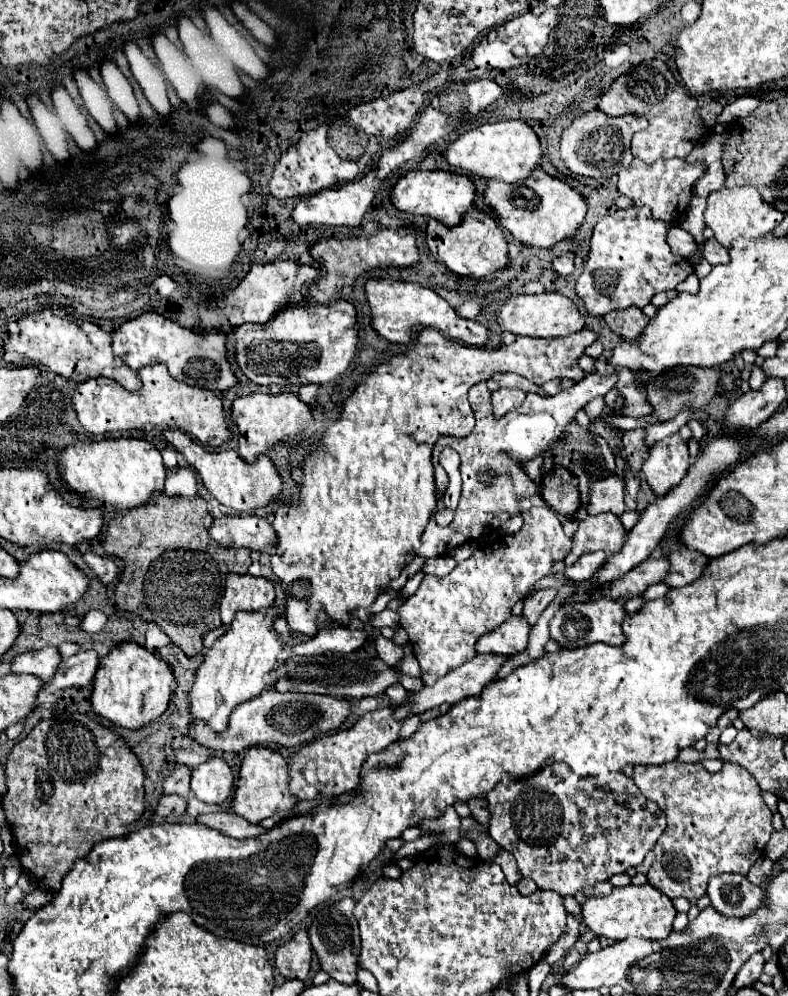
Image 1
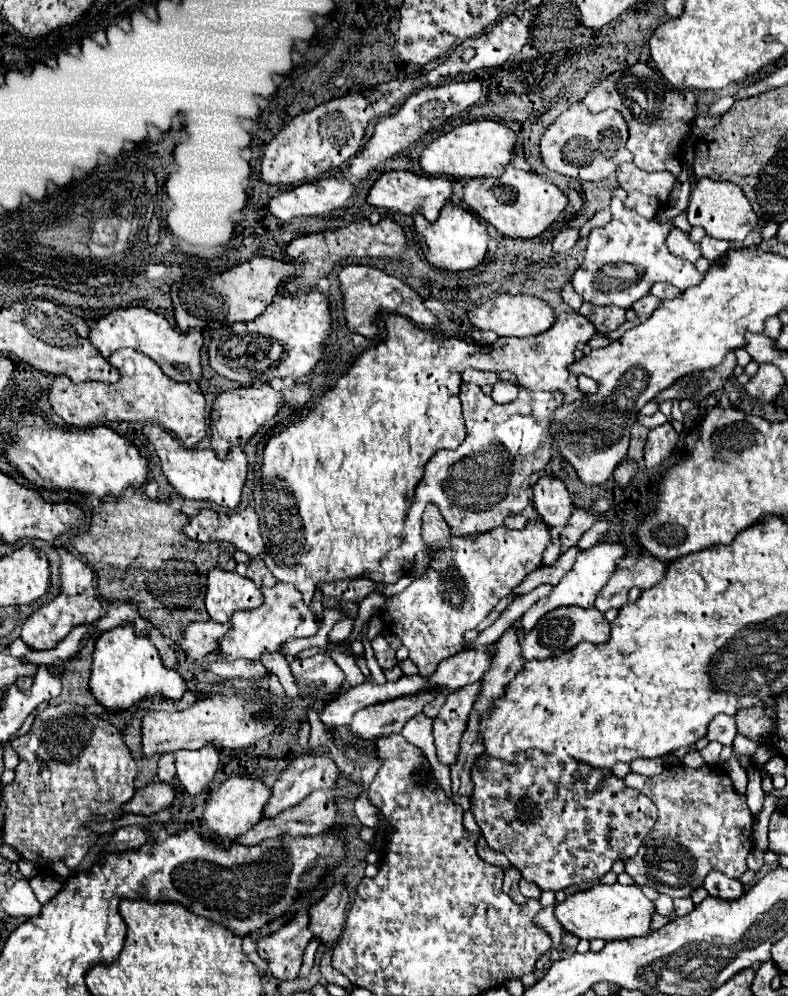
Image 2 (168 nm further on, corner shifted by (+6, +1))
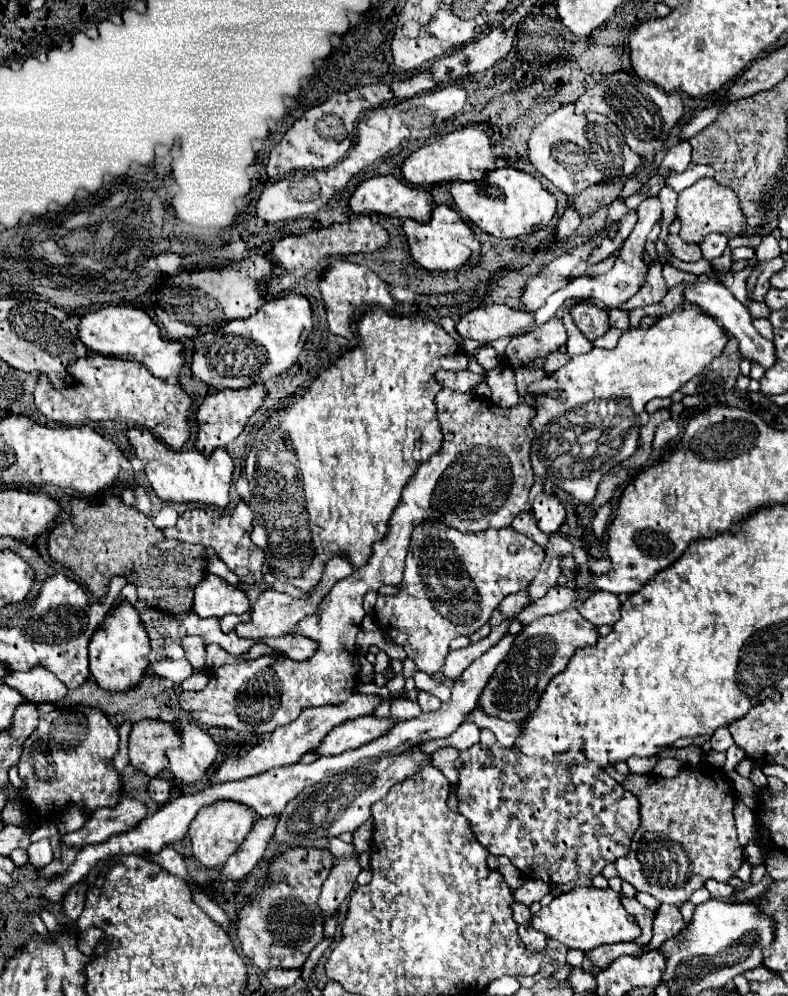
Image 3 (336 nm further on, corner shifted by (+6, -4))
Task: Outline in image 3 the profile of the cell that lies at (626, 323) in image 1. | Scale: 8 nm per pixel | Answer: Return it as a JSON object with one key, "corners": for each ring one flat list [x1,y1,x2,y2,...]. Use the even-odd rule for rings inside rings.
{"corners":[[576,303,572,307,572,319,588,341,594,341,610,329,608,311,598,309,594,303]]}

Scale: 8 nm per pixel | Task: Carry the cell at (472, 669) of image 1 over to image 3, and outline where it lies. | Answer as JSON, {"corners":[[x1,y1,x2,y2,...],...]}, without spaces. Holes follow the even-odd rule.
{"corners":[[374,715,368,717,356,717,352,721,344,721,344,725,338,725,324,737,324,741,314,749,318,757,322,755,340,755,342,751,356,749,366,745,368,741,374,741,376,737,388,733,392,729,392,721,388,719,376,719]]}

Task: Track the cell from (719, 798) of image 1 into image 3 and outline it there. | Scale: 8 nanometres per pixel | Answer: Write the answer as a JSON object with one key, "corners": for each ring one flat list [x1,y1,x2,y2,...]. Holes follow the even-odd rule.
{"corners":[[700,763,700,765,684,765,684,769,672,777,658,777,658,775,646,775,646,777,626,777,622,787,632,787,632,793,640,801,640,827,632,837,630,853,626,857,620,857,614,861,618,875,626,879,636,891,646,891,654,895,660,903,684,903,690,899,690,895,700,889,706,879,716,881,728,881,734,877,734,873,742,865,742,847,736,837,736,825,734,825,734,793,728,781,722,777,722,769,710,769,712,765]]}

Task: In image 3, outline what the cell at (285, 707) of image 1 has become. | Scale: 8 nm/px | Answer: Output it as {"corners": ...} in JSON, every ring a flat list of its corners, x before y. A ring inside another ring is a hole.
{"corners":[[144,719,132,725,128,737,128,757,134,769,140,769,148,777,156,777,168,767,164,757,168,747,180,745,176,729,160,719]]}

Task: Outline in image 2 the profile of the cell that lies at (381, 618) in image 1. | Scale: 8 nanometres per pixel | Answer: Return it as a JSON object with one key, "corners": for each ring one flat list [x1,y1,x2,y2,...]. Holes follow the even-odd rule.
{"corners":[[344,618,344,620,336,622,332,632,330,632,330,642,340,642,340,640,348,638,352,634,352,630,354,630,354,620,352,618]]}

